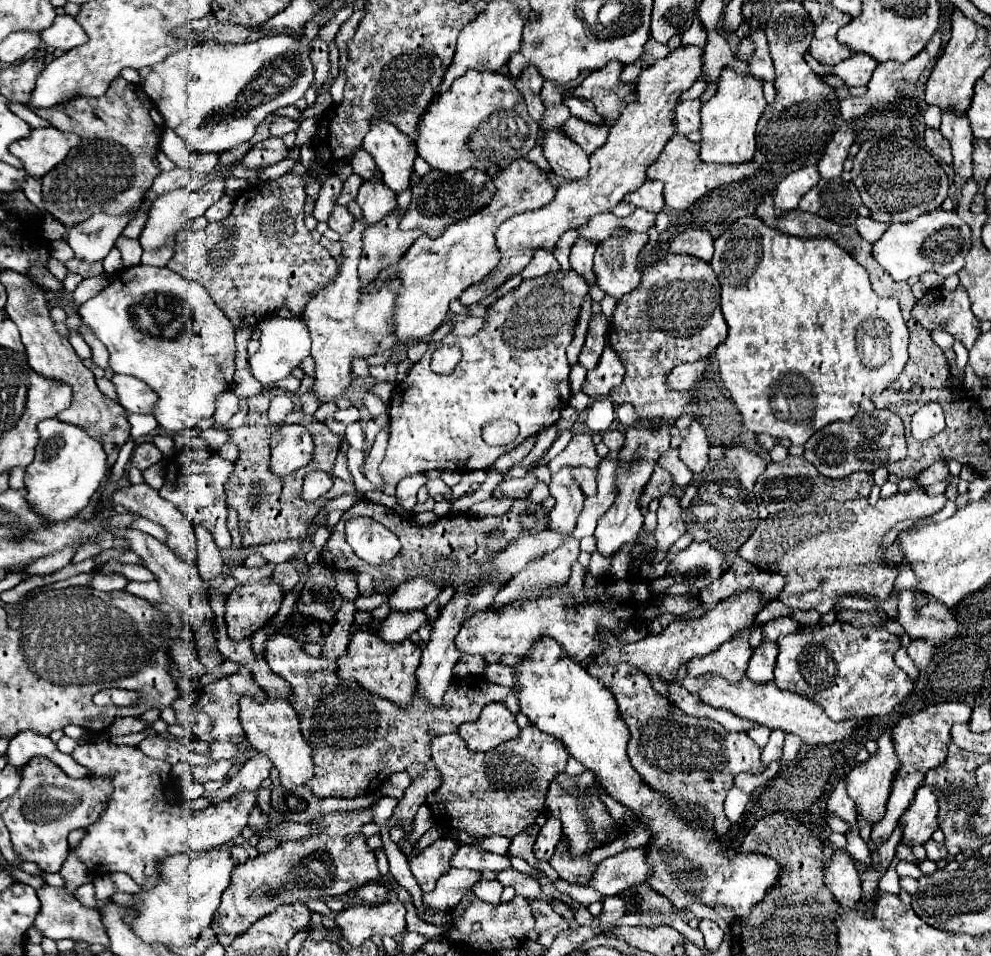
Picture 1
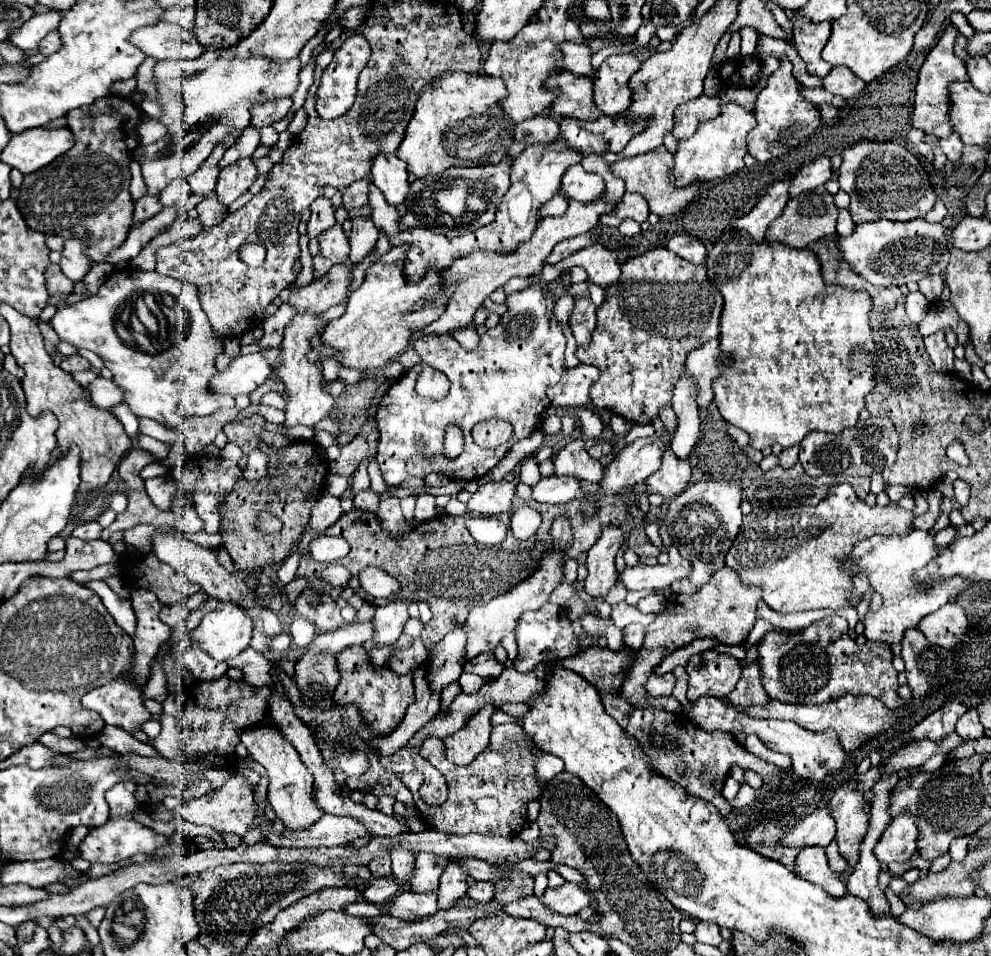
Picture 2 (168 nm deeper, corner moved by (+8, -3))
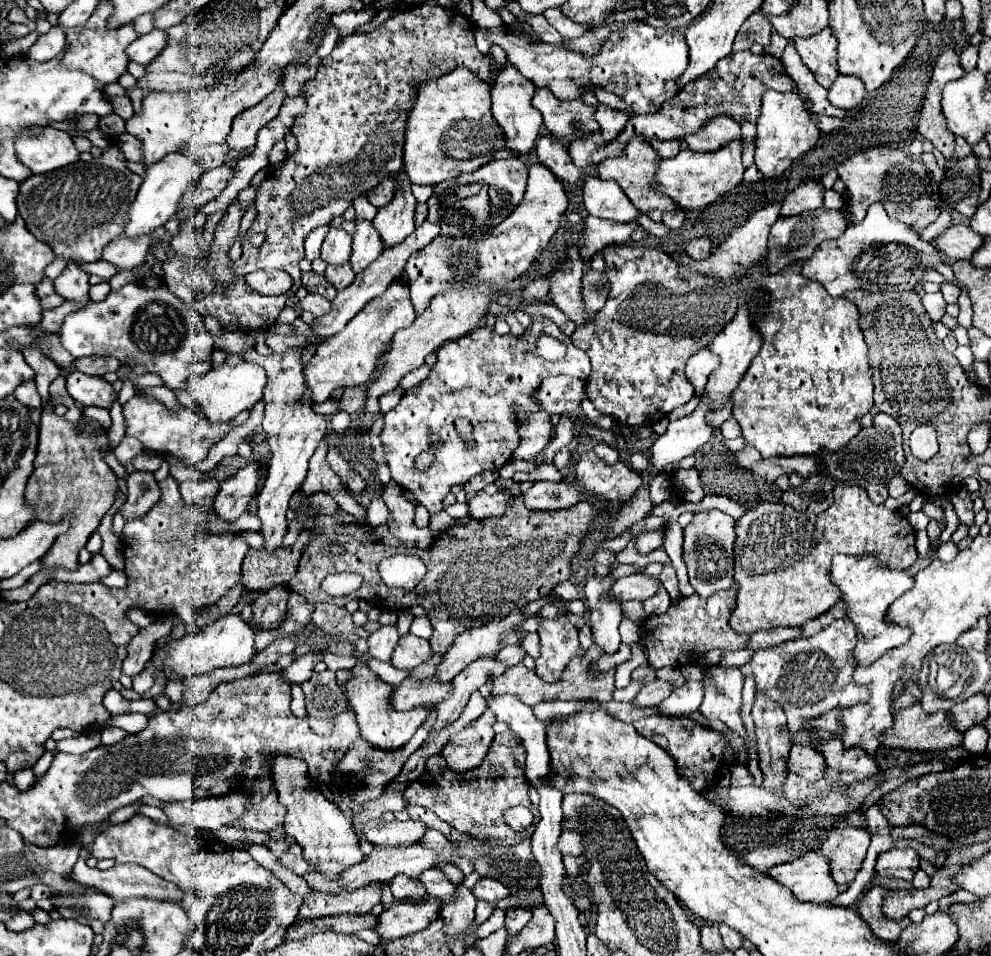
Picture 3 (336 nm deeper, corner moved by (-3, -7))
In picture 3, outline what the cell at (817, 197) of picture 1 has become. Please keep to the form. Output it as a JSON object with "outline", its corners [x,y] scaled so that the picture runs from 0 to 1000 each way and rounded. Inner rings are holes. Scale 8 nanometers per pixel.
{"outline":[[[820,219],[812,221],[800,227],[786,227],[778,240],[776,246],[776,265],[774,265],[774,281],[778,286],[786,286],[790,279],[798,277],[800,273],[814,273],[822,260],[828,256],[832,250],[845,250],[849,244],[855,240],[855,233],[847,221],[841,219]],[[778,277],[778,279],[776,279]]]}

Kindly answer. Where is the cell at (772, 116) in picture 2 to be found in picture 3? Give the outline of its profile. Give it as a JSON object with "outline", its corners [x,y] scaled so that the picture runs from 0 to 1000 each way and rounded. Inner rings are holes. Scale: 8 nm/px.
{"outline":[[[776,95],[770,101],[768,120],[764,122],[764,143],[762,143],[762,173],[772,185],[786,185],[806,162],[822,154],[828,137],[818,122],[812,106],[804,97]]]}

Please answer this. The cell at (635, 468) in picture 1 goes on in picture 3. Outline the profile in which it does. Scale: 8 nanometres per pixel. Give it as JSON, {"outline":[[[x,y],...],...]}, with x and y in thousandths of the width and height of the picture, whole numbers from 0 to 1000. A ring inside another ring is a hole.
{"outline":[[[608,601],[600,606],[592,606],[590,610],[590,633],[596,639],[596,660],[598,671],[606,675],[613,683],[621,683],[627,675],[625,666],[625,650],[627,650],[627,629],[615,624],[615,618],[621,610],[621,604]]]}

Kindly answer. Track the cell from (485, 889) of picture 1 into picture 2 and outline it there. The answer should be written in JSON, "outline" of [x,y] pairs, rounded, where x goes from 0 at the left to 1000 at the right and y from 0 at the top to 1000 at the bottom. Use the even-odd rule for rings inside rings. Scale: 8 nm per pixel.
{"outline":[[[480,922],[472,930],[472,938],[482,942],[482,945],[494,945],[498,940],[498,926],[492,922]]]}

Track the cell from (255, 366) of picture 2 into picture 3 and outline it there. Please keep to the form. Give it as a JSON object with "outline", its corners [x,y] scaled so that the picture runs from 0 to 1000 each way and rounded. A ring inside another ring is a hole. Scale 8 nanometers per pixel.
{"outline":[[[241,380],[237,384],[225,382],[215,384],[211,390],[203,394],[191,394],[191,411],[197,415],[201,426],[207,430],[211,440],[233,440],[245,428],[253,428],[263,415],[269,403],[269,390],[263,382],[257,380]]]}

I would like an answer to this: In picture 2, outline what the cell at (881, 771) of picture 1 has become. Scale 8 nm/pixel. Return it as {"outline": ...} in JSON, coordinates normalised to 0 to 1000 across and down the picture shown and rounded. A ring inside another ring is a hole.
{"outline":[[[856,817],[840,832],[836,846],[844,859],[844,882],[848,894],[858,907],[866,901],[866,886],[876,869],[876,850],[872,848],[870,832],[864,827],[864,817]]]}

